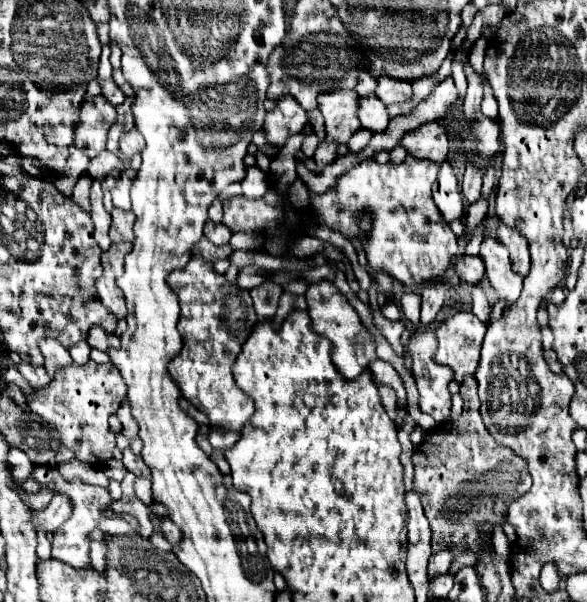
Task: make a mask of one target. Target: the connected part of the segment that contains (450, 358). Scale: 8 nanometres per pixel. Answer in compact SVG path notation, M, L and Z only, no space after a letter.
M455 312L451 314L449 318L445 318L439 326L437 326L437 350L433 354L433 360L437 364L443 364L443 366L449 366L453 372L455 372L455 380L461 382L465 374L475 374L477 366L479 366L479 352L481 352L481 342L483 342L483 336L479 336L479 330L475 330L477 334L469 334L467 340L465 340L465 334L463 334L463 322L479 322L471 312Z

